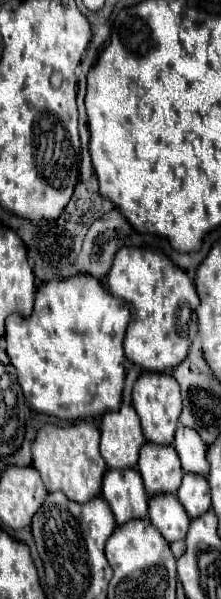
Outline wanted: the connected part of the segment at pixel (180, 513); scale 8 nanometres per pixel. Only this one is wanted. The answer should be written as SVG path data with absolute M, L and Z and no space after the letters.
M153 495L149 497L149 521L159 529L165 541L185 539L189 527L189 515L175 495Z

